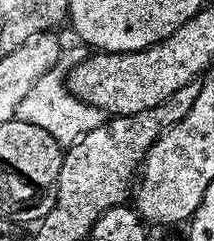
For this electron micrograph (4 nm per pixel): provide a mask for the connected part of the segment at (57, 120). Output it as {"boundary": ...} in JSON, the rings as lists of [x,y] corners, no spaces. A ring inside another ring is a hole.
{"boundary":[[[77,46],[70,47],[67,51],[65,48],[59,54],[58,62],[41,75],[36,85],[32,85],[32,89],[28,89],[24,101],[20,101],[18,106],[17,118],[24,119],[32,125],[40,125],[40,129],[52,133],[55,141],[63,145],[69,145],[75,143],[77,139],[82,139],[88,133],[92,133],[92,129],[106,122],[108,118],[106,112],[80,101],[70,92],[68,82],[70,70],[80,61],[84,61],[88,54],[85,46]]]}

